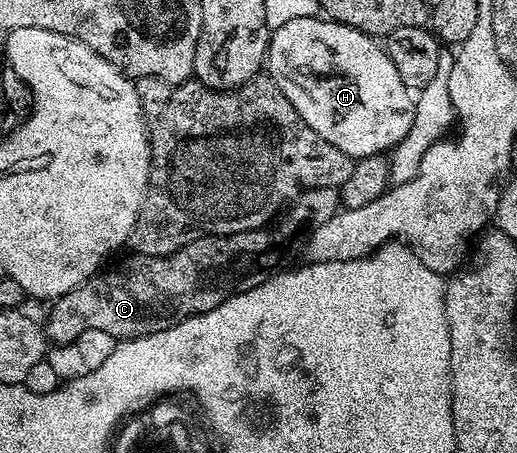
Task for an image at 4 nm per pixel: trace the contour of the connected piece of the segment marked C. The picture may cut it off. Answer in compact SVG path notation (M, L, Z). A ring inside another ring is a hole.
M305 188L300 193L300 197L292 201L287 211L279 217L278 223L271 230L239 232L229 236L203 236L182 246L169 256L129 255L130 258L125 262L124 268L116 268L113 272L101 271L91 276L85 284L79 284L74 290L51 301L52 309L48 312L48 324L46 323L47 339L53 345L72 346L75 345L78 334L82 334L82 330L106 330L106 334L110 334L117 342L133 340L142 338L146 334L158 334L158 330L173 328L175 324L191 316L206 314L214 310L214 306L222 306L222 302L226 302L231 296L237 296L246 290L254 290L254 286L262 286L272 279L277 269L287 269L291 265L288 263L295 256L301 255L306 229L322 226L322 222L334 218L334 214L340 211L341 207L337 189Z

